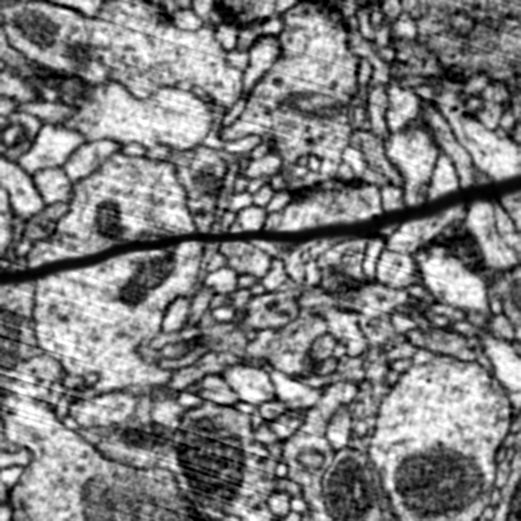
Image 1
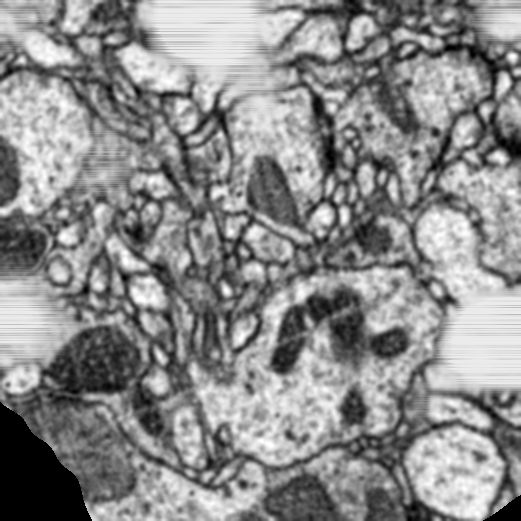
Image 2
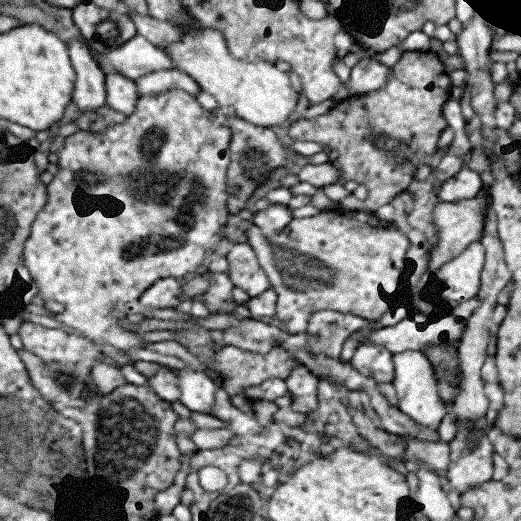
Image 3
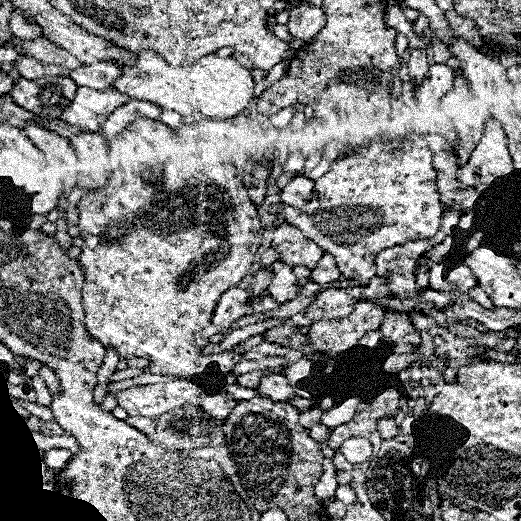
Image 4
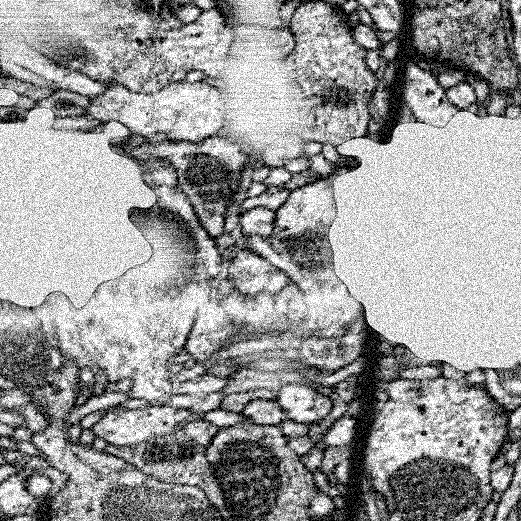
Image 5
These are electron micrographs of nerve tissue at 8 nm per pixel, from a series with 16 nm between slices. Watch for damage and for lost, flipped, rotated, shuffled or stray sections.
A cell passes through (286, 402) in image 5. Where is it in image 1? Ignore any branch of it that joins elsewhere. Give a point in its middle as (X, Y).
(254, 387)

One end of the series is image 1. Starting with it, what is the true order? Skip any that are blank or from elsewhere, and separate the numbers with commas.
1, 2, 3, 4, 5

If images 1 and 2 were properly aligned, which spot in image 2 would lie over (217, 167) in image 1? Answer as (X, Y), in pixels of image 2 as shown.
(384, 223)

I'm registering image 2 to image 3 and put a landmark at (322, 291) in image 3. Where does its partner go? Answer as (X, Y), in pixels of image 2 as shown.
(250, 168)

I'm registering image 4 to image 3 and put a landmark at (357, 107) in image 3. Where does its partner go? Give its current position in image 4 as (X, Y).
(307, 56)

